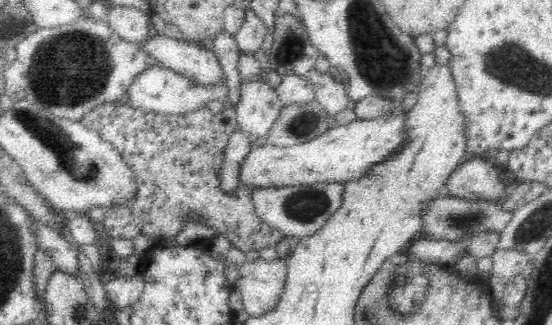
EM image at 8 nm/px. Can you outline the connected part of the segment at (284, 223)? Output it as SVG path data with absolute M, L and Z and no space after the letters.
M322 182L312 185L256 188L251 193L255 213L269 226L288 238L288 244L318 231L341 206L342 182Z

